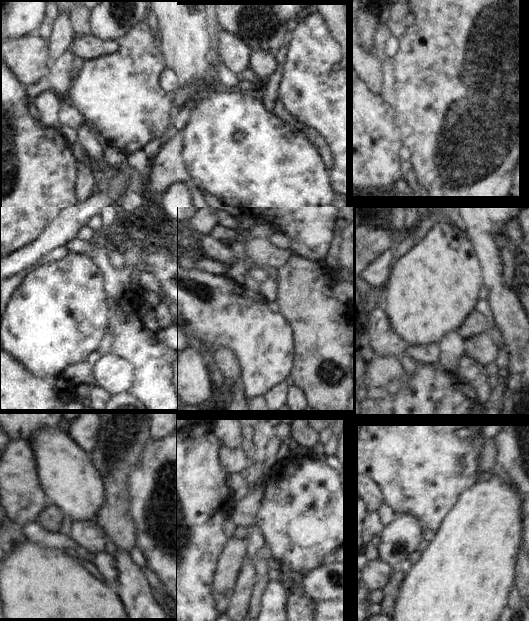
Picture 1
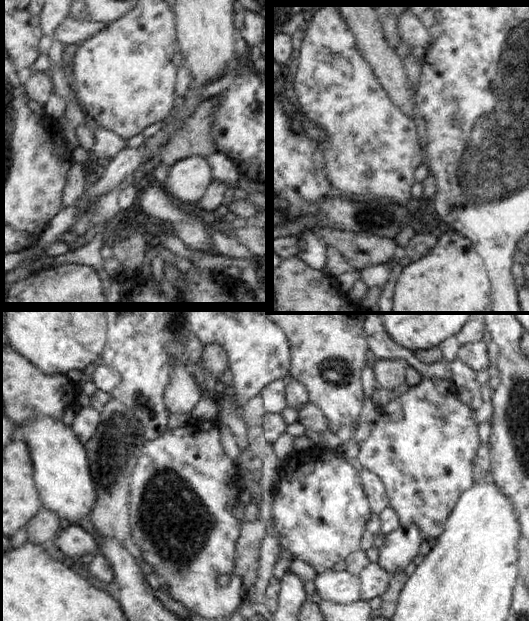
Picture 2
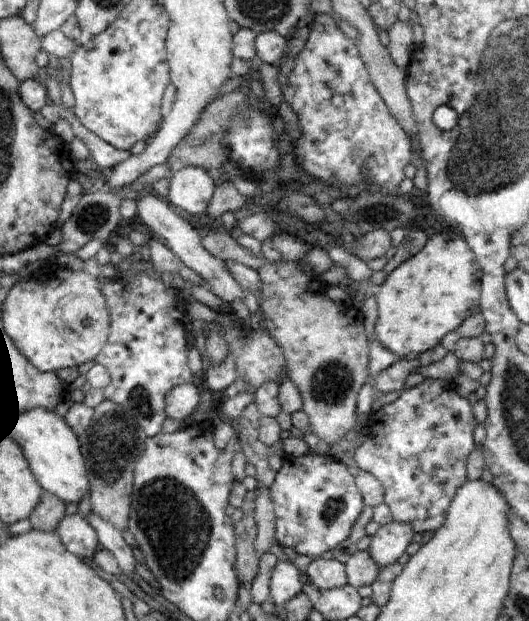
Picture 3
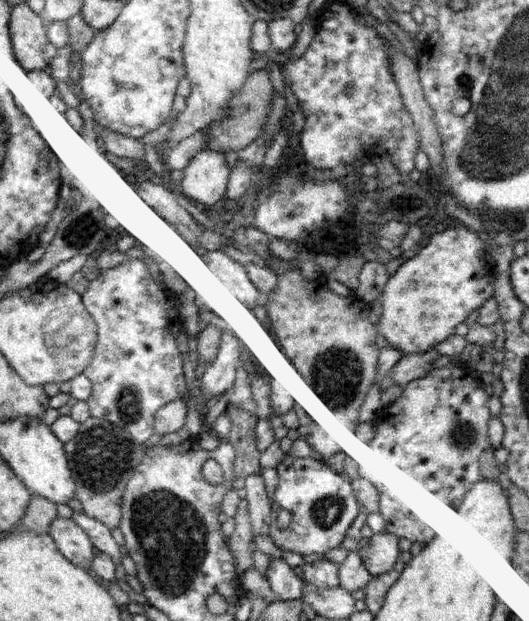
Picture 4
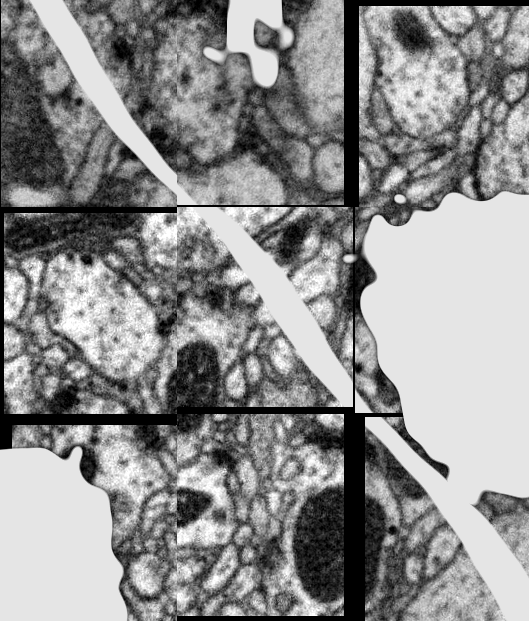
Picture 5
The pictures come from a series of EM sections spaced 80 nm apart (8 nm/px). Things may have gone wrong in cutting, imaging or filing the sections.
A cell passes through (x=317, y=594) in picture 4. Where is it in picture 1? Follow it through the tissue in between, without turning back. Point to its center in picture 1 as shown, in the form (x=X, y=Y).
(x=334, y=615)

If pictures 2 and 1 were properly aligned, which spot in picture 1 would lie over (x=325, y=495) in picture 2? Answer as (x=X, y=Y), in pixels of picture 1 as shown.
(x=309, y=496)

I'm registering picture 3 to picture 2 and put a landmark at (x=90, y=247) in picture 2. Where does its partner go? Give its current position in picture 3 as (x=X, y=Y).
(x=92, y=252)

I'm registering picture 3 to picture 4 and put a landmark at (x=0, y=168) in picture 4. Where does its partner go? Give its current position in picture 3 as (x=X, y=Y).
(x=10, y=158)

